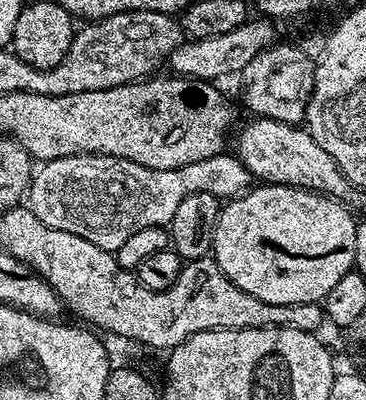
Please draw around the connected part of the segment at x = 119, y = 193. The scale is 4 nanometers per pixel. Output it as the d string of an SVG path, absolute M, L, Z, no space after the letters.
M230 152L213 155L212 158L173 170L153 170L152 167L141 166L131 159L97 154L69 155L46 161L40 168L42 169L38 169L32 177L27 195L28 205L37 214L37 218L53 229L77 234L106 252L114 253L140 230L168 227L185 196L191 193L211 193L223 200L234 199L248 191L253 182L252 173L241 163L238 155Z

